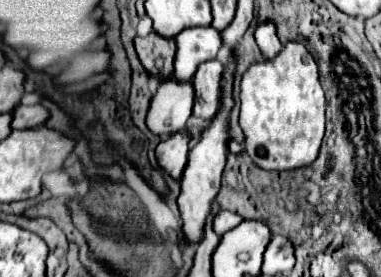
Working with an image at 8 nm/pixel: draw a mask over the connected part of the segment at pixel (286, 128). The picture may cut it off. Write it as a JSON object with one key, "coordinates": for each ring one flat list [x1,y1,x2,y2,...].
{"coordinates":[[297,40,287,42,275,58,253,62,241,80,239,124,245,134,245,150,265,170,291,170,309,166,325,132,325,94,313,56]]}

